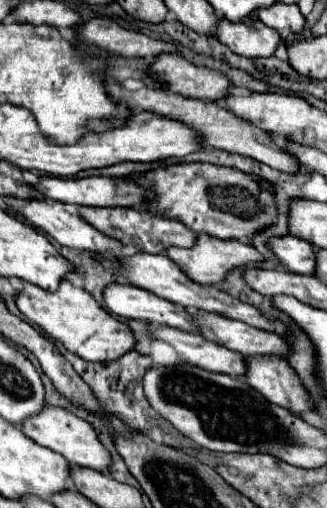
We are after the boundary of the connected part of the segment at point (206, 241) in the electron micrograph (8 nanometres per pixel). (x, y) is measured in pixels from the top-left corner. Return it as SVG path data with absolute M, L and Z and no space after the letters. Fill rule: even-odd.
M199 235L197 243L189 249L181 249L181 247L173 247L167 251L169 259L175 261L189 277L193 277L195 283L201 283L201 285L219 285L227 273L231 269L237 269L237 267L245 267L247 263L259 263L263 261L263 255L251 247L251 245L245 245L241 241L233 241L233 239L227 239L227 241L221 241L221 239L215 239L211 235Z

